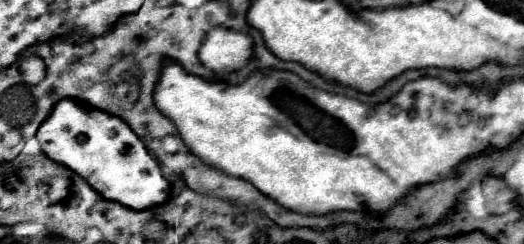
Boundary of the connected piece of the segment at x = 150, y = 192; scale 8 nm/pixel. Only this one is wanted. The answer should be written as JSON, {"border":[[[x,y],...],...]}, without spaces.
{"border":[[[62,100],[50,120],[38,128],[36,138],[44,154],[82,176],[102,198],[132,210],[150,210],[170,200],[170,182],[142,140],[118,116],[106,114],[76,100]]]}

